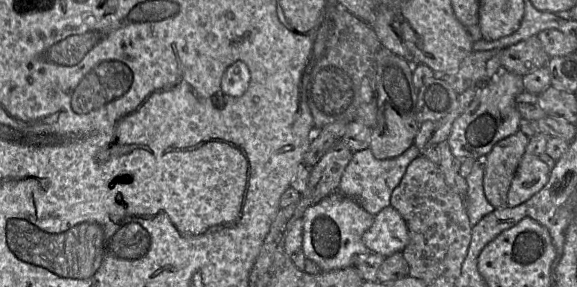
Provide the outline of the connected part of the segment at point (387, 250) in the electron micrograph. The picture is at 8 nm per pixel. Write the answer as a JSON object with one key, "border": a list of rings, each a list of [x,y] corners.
{"border":[[[388,206],[374,216],[372,226],[362,239],[371,252],[387,257],[402,253],[409,243],[409,231],[400,213]]]}

